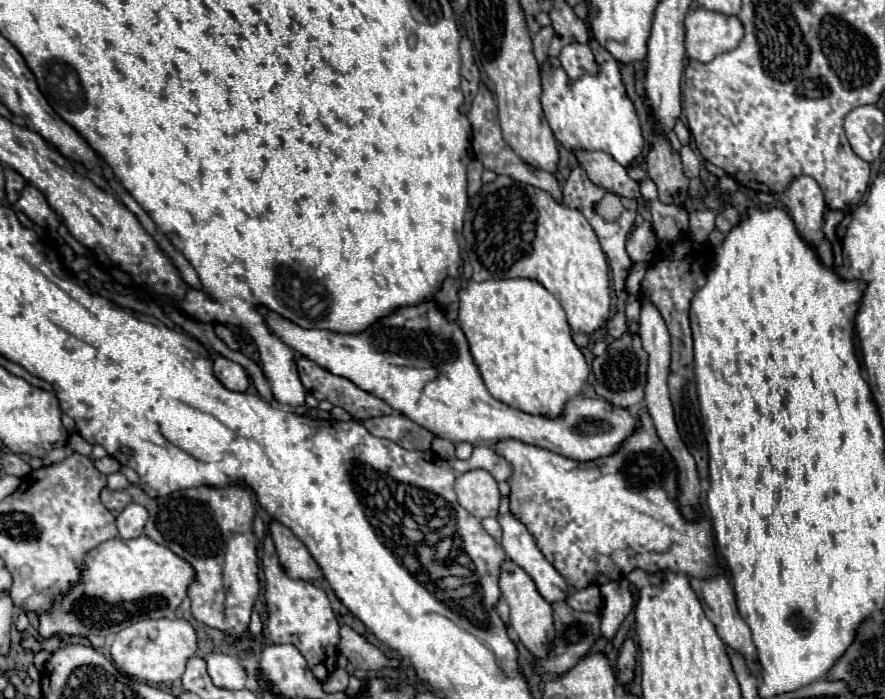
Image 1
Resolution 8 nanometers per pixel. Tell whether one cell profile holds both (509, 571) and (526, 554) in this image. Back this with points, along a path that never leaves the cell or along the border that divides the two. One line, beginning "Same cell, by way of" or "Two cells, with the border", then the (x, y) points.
Two cells, with the border (507, 558), (514, 561), (516, 565), (520, 565), (530, 575), (540, 595), (551, 604)

